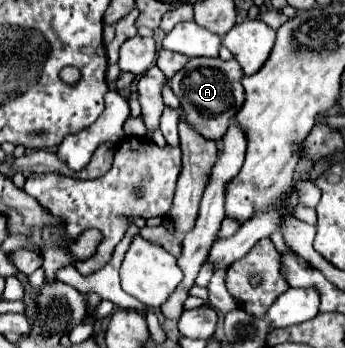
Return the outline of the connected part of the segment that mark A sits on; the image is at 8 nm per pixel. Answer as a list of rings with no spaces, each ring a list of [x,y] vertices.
[[[190,58],[188,64],[170,78],[170,88],[180,100],[184,120],[204,138],[220,140],[232,122],[232,114],[244,104],[244,88],[240,86],[242,76],[242,68],[236,60]]]

